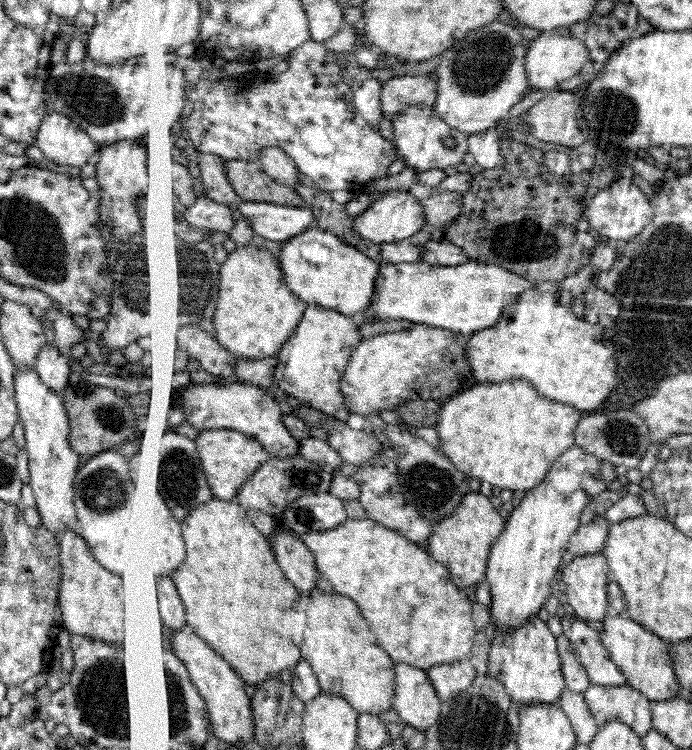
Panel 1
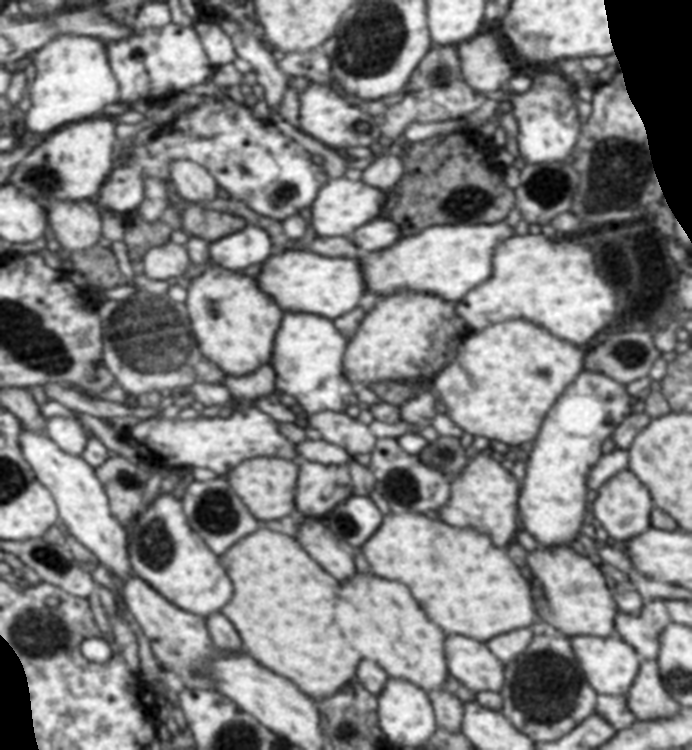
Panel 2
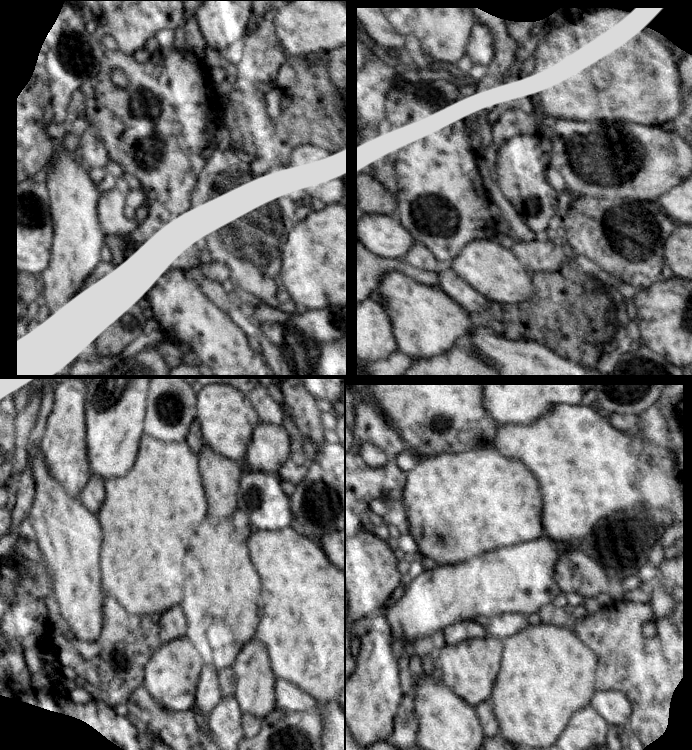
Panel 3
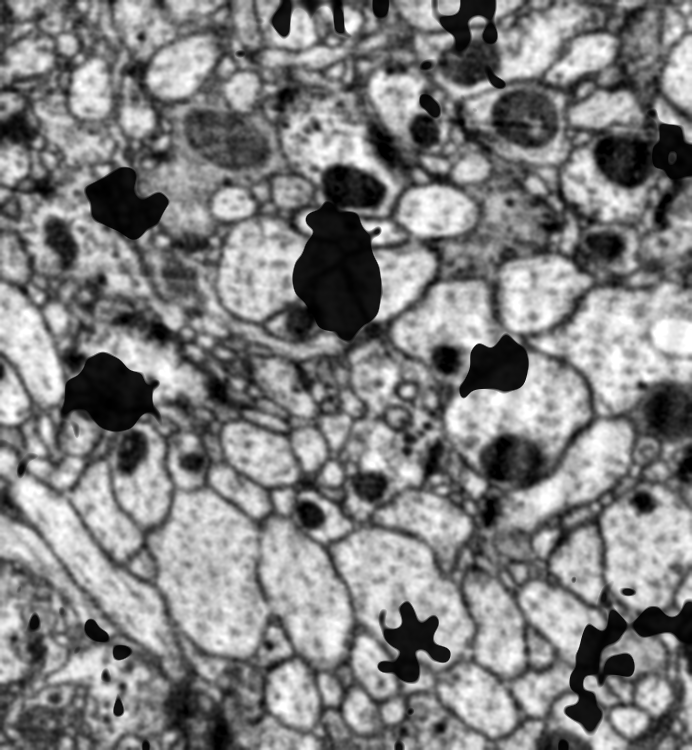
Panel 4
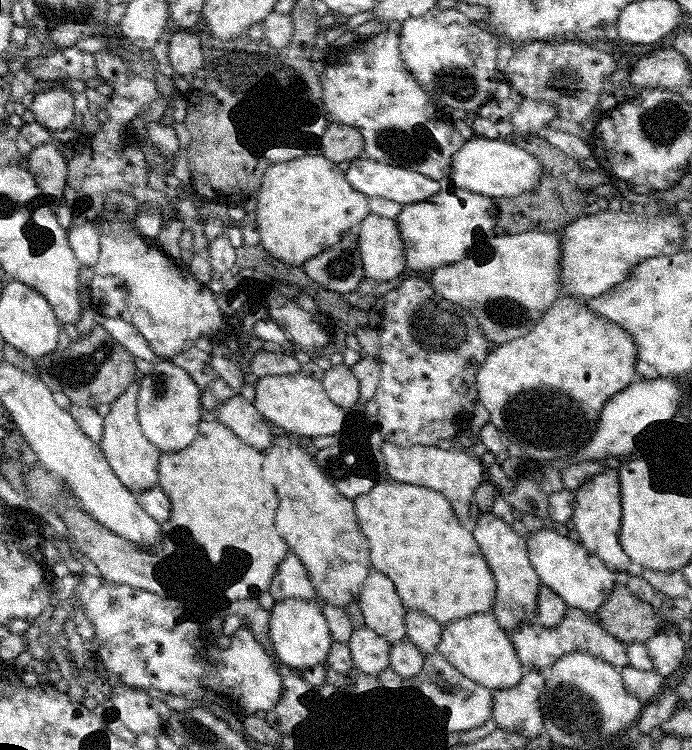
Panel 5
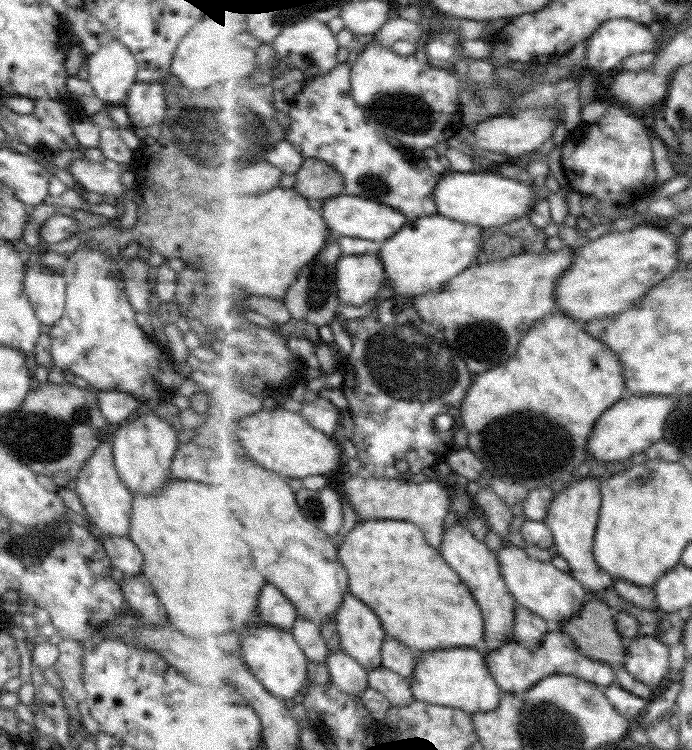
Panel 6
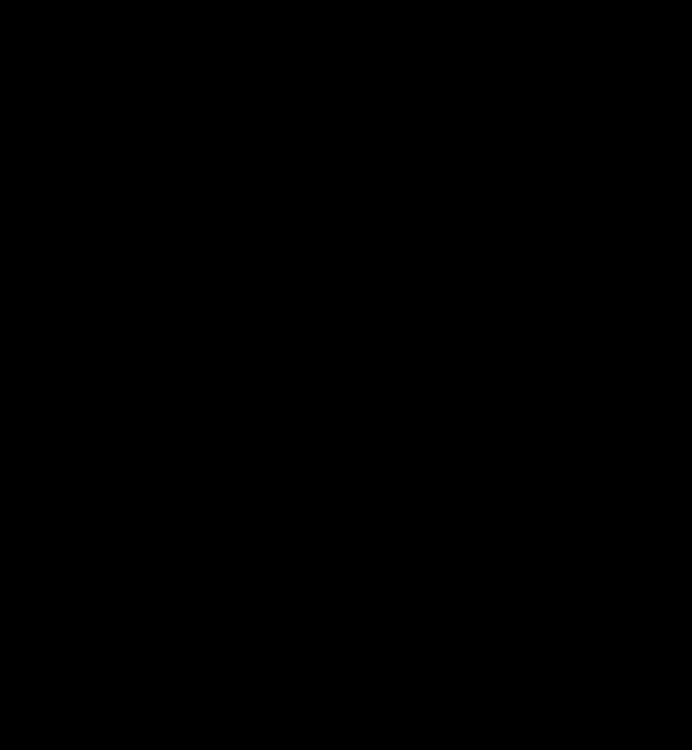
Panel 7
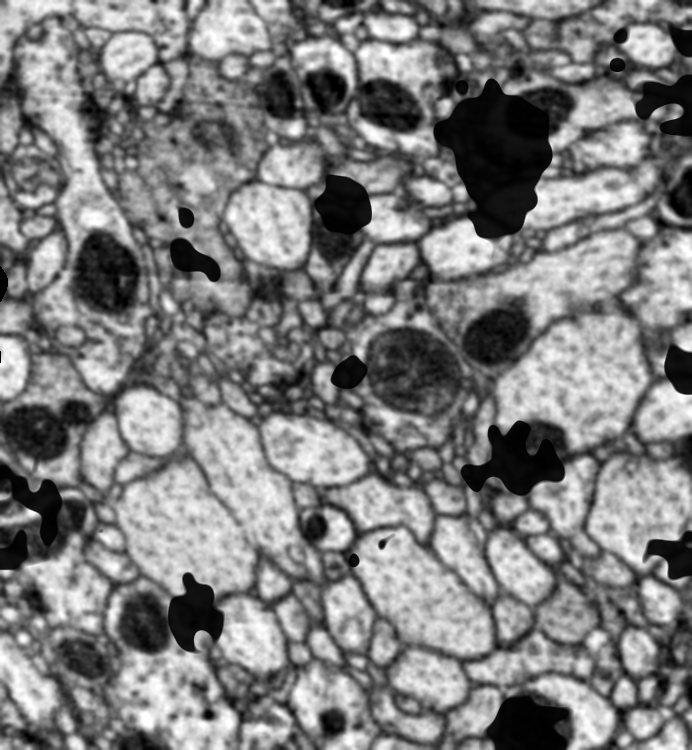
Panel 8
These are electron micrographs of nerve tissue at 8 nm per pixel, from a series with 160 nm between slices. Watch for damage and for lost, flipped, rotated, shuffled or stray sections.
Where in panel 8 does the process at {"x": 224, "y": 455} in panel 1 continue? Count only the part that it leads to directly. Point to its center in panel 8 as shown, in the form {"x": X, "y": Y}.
{"x": 314, "y": 452}

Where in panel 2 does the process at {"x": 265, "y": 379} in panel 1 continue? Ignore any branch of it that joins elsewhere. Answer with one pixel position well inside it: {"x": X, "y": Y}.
{"x": 258, "y": 384}

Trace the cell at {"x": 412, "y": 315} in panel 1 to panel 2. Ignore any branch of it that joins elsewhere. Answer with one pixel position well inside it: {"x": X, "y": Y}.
{"x": 450, "y": 260}

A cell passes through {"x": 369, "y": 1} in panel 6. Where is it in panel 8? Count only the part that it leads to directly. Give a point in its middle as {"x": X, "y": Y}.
{"x": 391, "y": 28}

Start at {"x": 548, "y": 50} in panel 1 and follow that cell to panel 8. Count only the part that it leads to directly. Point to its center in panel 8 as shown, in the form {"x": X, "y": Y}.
{"x": 646, "y": 45}

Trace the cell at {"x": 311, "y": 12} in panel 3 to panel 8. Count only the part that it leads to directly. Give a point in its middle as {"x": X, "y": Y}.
{"x": 228, "y": 24}

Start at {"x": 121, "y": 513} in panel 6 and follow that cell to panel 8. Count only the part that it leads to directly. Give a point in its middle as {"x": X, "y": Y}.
{"x": 103, "y": 449}

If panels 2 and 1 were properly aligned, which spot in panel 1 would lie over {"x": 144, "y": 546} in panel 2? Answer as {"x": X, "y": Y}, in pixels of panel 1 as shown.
{"x": 89, "y": 480}

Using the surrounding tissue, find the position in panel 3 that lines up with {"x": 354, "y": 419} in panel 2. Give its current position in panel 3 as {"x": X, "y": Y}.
{"x": 326, "y": 424}

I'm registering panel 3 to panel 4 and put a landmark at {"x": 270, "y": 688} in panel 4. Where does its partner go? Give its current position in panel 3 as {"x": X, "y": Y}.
{"x": 155, "y": 647}

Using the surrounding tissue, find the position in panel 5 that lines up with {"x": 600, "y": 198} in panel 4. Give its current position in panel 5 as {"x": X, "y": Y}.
{"x": 637, "y": 165}

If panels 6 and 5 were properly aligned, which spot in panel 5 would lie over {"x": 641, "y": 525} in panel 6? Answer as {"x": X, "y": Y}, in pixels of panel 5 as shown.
{"x": 662, "y": 500}

